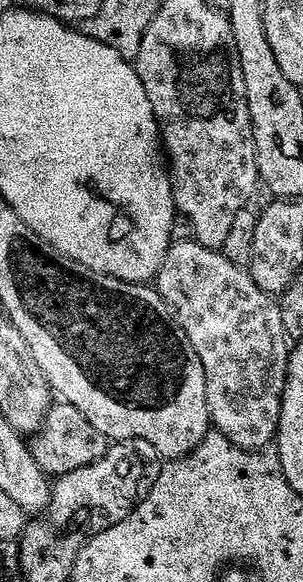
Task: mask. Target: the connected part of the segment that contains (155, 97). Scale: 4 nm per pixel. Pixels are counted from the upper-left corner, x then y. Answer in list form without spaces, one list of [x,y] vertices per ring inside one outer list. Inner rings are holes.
[[[142,44],[140,45],[137,58],[137,70],[147,90],[149,101],[155,110],[155,117],[161,124],[161,131],[165,136],[166,154],[167,151],[171,154],[169,171],[173,176],[173,194],[178,214],[182,218],[184,215],[191,222],[191,227],[195,230],[194,238],[202,247],[210,247],[212,249],[226,248],[227,238],[230,237],[231,230],[234,229],[235,222],[239,219],[239,214],[250,205],[251,198],[255,195],[255,190],[261,187],[259,158],[257,157],[257,148],[255,147],[255,130],[253,129],[253,121],[249,113],[249,97],[245,89],[245,73],[239,75],[239,71],[171,71],[171,47],[145,47]]]

